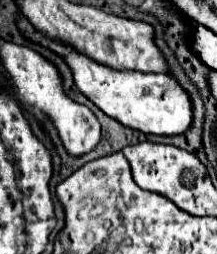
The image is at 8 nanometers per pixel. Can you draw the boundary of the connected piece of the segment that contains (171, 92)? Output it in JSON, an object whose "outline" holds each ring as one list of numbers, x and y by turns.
{"outline":[[25,16,19,18,19,28,25,32,25,36,33,42,39,42,43,46,49,46,57,54,65,58,65,62,73,70,75,84,79,92,83,92,97,108,101,108,107,116,115,118,127,128,139,130,143,134,161,134,161,136,175,136,183,134,193,124,193,102,187,94,187,90,169,74,141,74,141,72,119,72,107,66,101,66,87,56,77,54,73,48,63,46,59,42,53,42,45,36,39,36,37,30,31,28]]}

